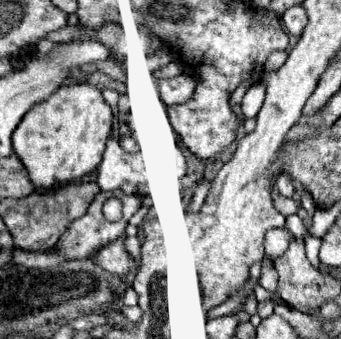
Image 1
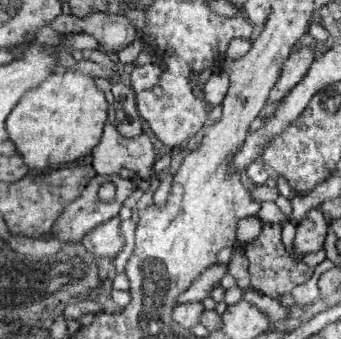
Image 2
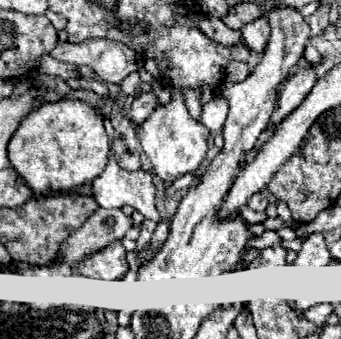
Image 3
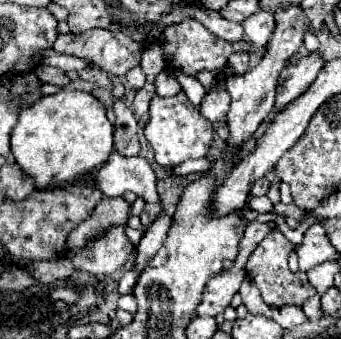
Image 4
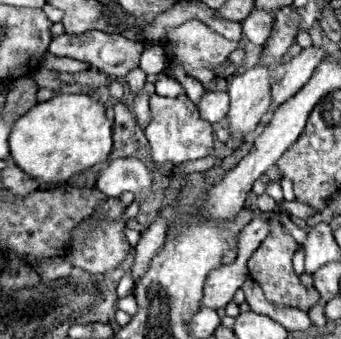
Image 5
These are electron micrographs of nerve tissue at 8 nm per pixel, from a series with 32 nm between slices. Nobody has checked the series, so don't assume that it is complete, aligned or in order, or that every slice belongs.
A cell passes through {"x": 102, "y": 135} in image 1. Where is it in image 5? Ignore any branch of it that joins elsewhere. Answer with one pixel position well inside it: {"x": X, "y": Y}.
{"x": 53, "y": 141}

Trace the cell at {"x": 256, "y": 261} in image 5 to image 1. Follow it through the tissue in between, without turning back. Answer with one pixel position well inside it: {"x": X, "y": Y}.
{"x": 299, "y": 284}

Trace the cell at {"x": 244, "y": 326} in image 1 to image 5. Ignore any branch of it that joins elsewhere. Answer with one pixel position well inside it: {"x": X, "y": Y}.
{"x": 226, "y": 337}

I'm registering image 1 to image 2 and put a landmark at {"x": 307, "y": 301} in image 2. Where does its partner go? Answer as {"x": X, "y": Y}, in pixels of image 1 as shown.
{"x": 337, "y": 316}

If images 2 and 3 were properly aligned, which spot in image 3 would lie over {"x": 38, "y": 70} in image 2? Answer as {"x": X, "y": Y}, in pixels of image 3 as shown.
{"x": 37, "y": 99}

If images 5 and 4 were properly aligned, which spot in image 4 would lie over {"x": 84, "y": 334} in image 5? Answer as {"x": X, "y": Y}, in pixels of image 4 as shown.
{"x": 83, "y": 336}

